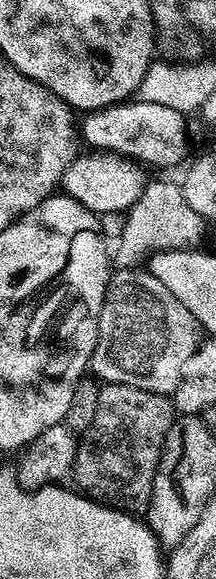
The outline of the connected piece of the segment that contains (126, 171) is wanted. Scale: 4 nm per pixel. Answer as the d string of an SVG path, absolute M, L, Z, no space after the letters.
M85 153L74 158L73 163L67 168L67 172L61 177L60 189L79 204L83 204L83 208L93 211L98 216L117 214L120 210L120 214L128 212L139 200L139 196L146 186L146 171L132 158L125 158L121 154Z

